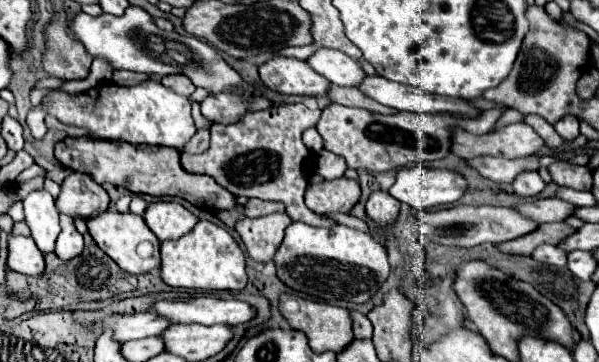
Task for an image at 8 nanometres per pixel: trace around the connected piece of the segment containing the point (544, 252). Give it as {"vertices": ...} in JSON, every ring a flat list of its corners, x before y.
{"vertices":[[537,246,533,252,533,258,545,264,555,264,555,266,565,266,567,264,567,252,559,250,557,246]]}

